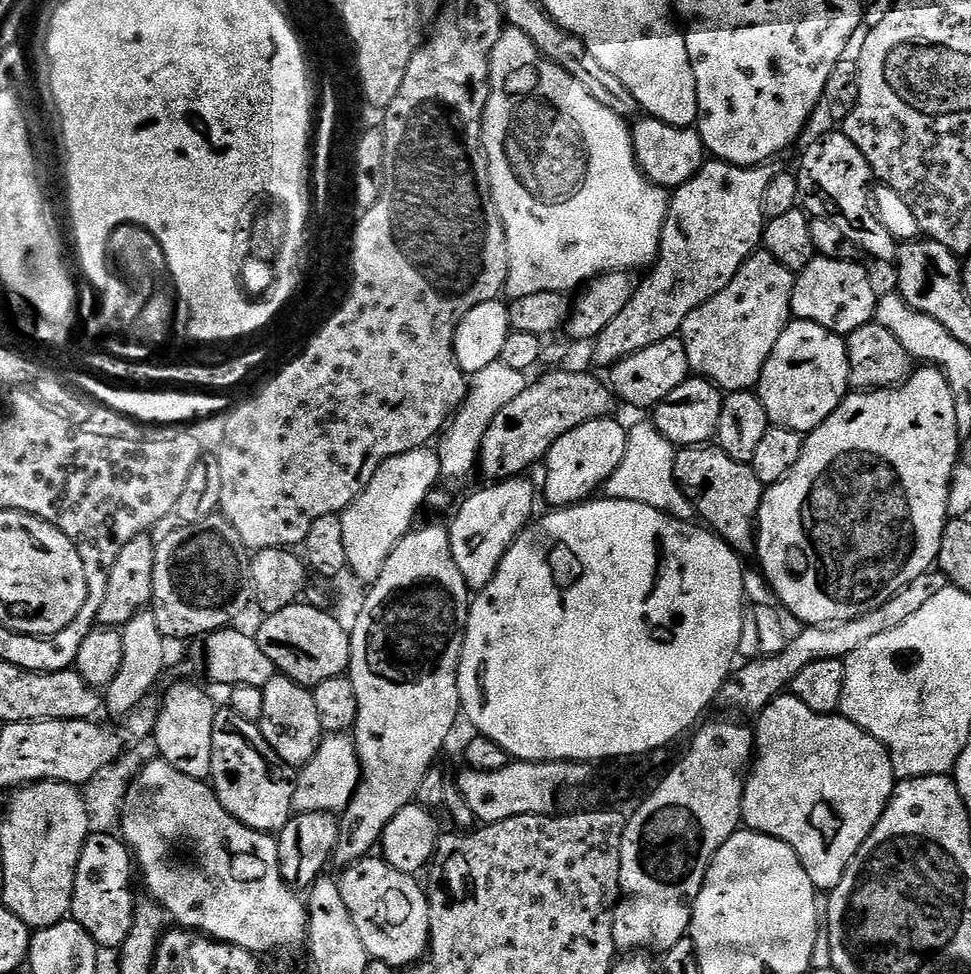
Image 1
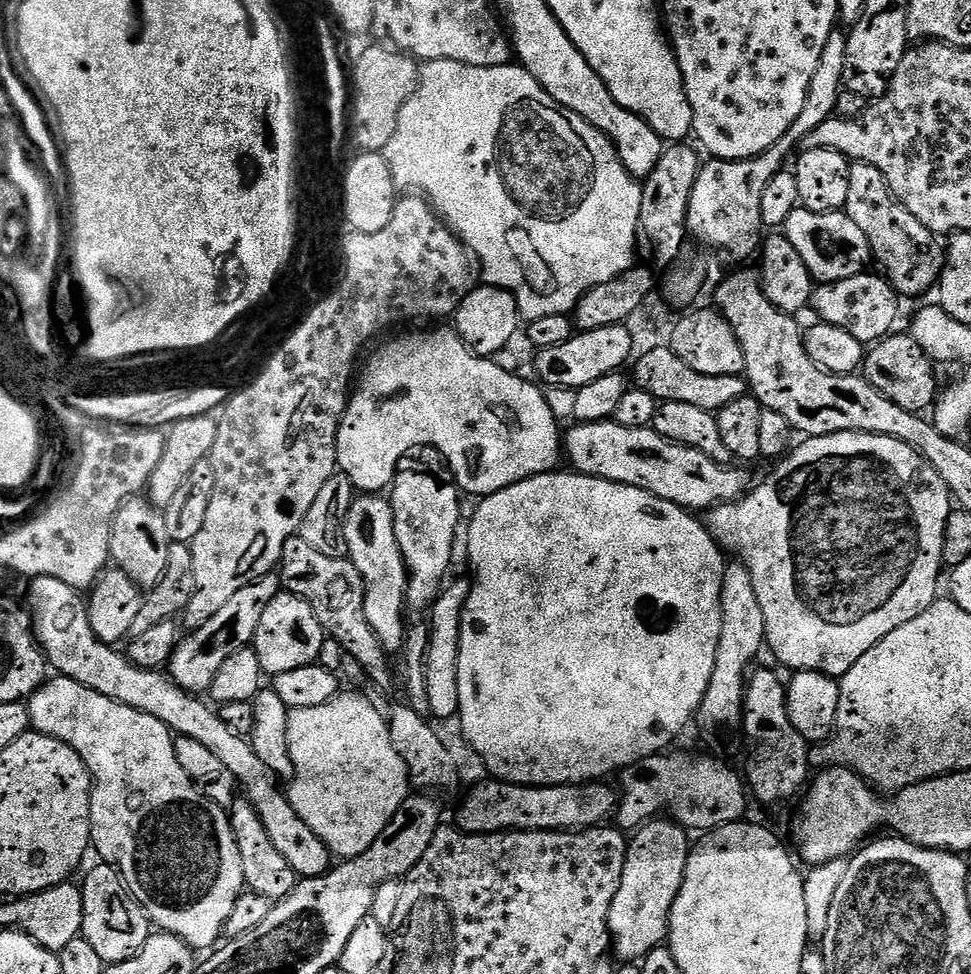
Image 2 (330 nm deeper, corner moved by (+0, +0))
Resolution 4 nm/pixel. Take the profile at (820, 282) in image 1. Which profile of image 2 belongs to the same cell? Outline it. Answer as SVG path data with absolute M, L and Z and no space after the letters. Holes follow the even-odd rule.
M861 274L854 278L846 278L842 282L819 285L812 293L811 311L816 311L821 321L830 326L838 326L846 330L846 334L854 334L858 342L871 346L884 339L893 331L896 324L896 300L898 293L883 275L868 276Z

